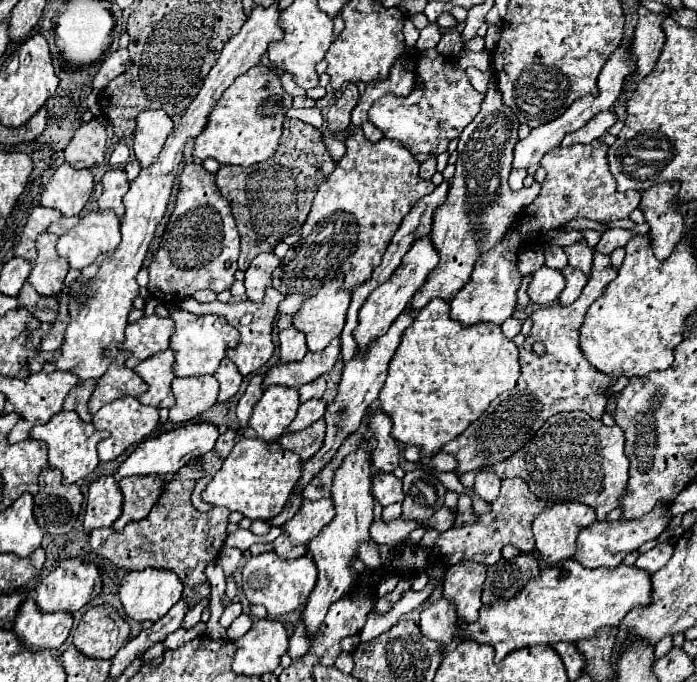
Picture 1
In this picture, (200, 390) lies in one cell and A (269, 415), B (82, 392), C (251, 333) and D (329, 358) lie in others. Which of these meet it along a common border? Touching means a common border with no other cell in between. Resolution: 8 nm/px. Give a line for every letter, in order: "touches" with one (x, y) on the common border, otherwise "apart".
A: apart
B: apart
C: apart
D: apart

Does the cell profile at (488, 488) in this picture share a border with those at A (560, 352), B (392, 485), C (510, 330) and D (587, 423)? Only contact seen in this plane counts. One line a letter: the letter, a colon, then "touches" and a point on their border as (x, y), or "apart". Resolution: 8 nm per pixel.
A: touches (484, 469)
B: apart
C: apart
D: touches (497, 474)

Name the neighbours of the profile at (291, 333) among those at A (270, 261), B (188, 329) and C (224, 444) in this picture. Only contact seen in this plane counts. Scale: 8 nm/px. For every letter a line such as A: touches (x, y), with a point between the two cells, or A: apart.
A: apart
B: apart
C: apart

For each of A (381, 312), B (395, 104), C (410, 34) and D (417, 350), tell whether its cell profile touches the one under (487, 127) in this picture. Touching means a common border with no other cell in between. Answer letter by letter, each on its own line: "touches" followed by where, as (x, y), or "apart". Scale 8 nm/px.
A: touches (432, 270)
B: touches (473, 117)
C: apart
D: touches (430, 300)

